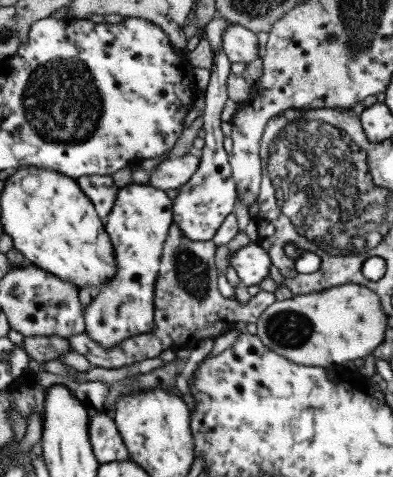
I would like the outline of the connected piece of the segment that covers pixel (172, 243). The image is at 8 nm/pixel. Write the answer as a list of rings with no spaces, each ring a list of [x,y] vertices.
[[[176,223],[169,227],[168,237],[160,255],[160,271],[154,285],[154,328],[140,336],[129,337],[116,347],[104,349],[90,339],[84,331],[67,339],[70,347],[81,353],[90,364],[104,369],[118,369],[136,361],[152,359],[162,352],[179,349],[192,349],[202,339],[215,340],[229,332],[237,323],[256,323],[260,314],[275,302],[274,293],[260,290],[248,303],[240,303],[234,297],[225,298],[217,288],[214,254],[217,246],[212,240],[192,241],[188,239]]]

